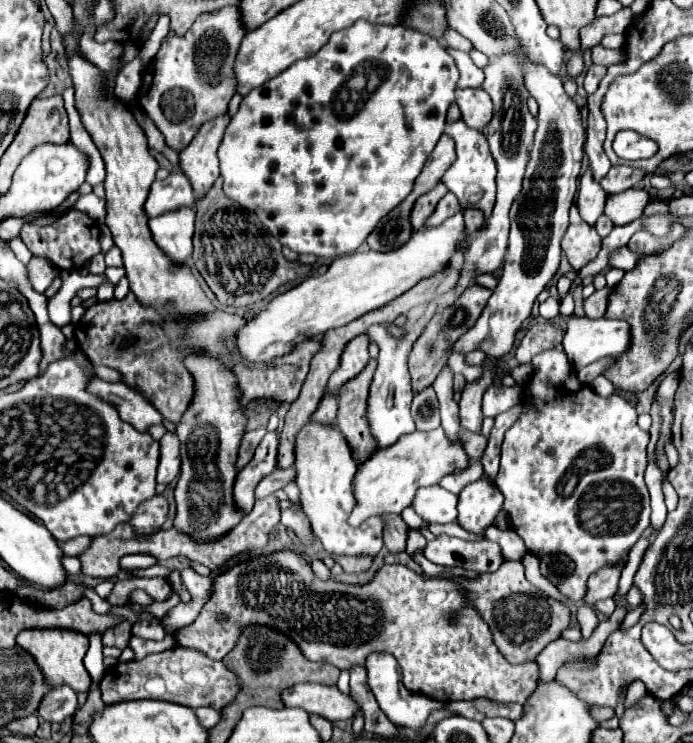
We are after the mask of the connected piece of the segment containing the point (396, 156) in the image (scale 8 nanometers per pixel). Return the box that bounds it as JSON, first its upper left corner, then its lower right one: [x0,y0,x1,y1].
[218,20,458,258]

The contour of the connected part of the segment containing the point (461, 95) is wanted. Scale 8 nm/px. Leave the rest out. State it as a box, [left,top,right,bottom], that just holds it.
[456,88,492,130]

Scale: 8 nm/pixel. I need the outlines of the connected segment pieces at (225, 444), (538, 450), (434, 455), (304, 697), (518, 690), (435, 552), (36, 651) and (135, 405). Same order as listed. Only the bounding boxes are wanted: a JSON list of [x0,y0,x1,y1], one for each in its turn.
[[174,354,248,542],[496,350,650,602],[350,428,470,526],[282,684,360,722],[178,552,538,704],[424,534,502,572],[16,628,90,692],[86,376,162,432]]

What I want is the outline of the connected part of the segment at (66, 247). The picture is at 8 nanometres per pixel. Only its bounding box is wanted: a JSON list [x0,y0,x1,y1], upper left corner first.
[20,208,100,270]

